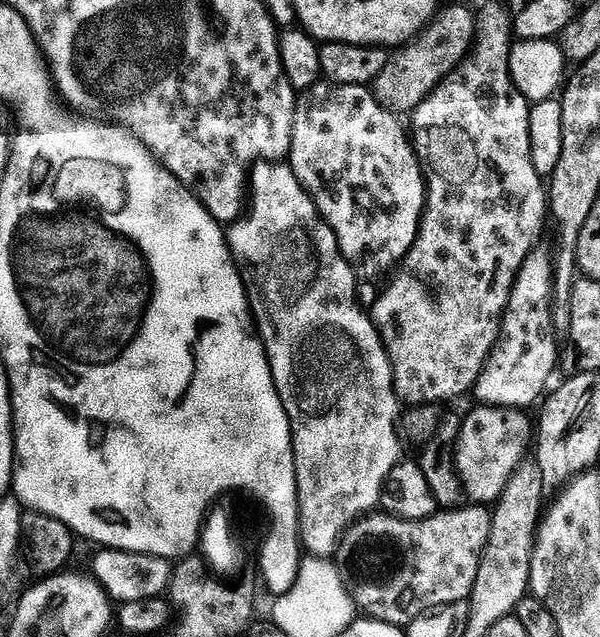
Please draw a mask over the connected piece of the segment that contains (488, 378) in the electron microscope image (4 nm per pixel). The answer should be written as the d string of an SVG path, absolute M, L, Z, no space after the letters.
M541 295L533 307L507 305L501 321L501 336L477 379L475 396L478 404L529 409L541 394L540 399L546 394L545 386L557 367L559 335L553 325L553 297Z

